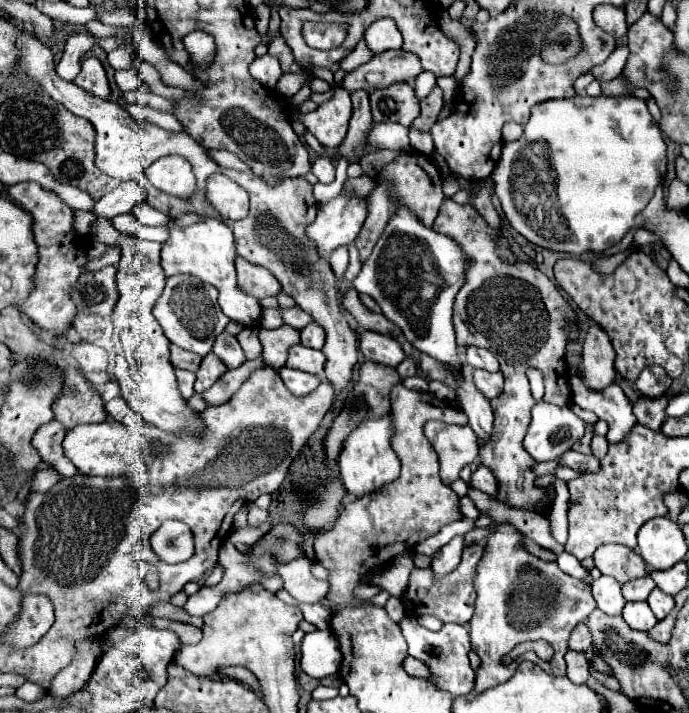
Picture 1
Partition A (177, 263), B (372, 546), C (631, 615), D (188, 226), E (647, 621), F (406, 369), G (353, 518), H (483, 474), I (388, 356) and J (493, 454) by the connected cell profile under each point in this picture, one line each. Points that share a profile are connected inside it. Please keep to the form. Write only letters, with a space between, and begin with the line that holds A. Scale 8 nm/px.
A D
B G
C E
F
H
I
J

